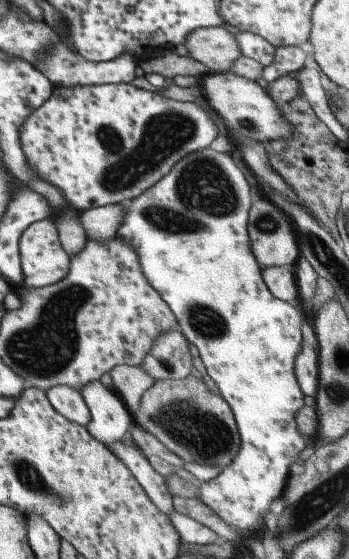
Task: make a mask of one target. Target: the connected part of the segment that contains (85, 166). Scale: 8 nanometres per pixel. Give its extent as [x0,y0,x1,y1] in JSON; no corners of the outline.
[20,84,218,213]

